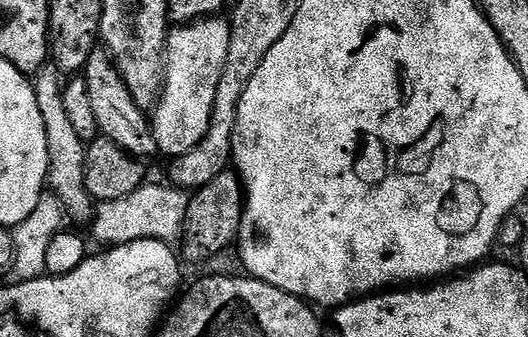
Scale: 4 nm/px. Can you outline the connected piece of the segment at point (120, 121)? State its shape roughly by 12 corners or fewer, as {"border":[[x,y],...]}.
{"border":[[108,51],[83,78],[98,132],[134,159],[156,156],[150,116]]}

